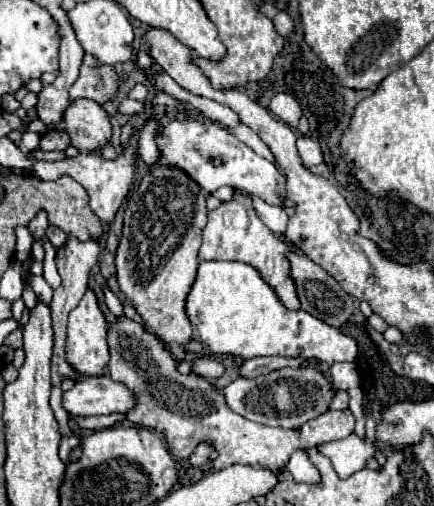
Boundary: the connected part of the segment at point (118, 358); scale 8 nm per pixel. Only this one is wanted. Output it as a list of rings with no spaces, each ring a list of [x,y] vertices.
[[[127,317],[117,319],[109,325],[109,377],[125,383],[137,395],[137,405],[131,409],[125,419],[133,425],[147,429],[157,429],[165,435],[169,451],[179,459],[189,459],[193,449],[199,443],[211,443],[219,453],[213,461],[213,469],[223,469],[235,463],[245,463],[251,467],[283,467],[291,457],[291,451],[299,447],[315,447],[331,439],[341,439],[355,429],[355,417],[349,409],[327,411],[317,419],[311,419],[301,429],[283,429],[267,427],[253,423],[241,415],[235,415],[217,393],[211,383],[203,377],[189,373],[177,373],[177,363],[169,351],[165,351],[159,341],[147,333],[137,321]]]

